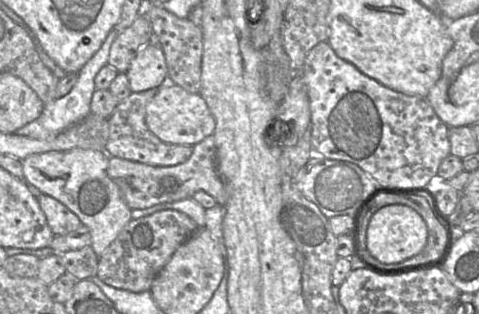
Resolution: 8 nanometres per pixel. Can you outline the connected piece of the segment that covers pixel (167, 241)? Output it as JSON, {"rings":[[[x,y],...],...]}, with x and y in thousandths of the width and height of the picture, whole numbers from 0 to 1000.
{"rings":[[[338,669],[271,701],[205,828],[203,882],[232,914],[280,933],[313,927],[317,901],[363,803],[415,723],[386,678]]]}

